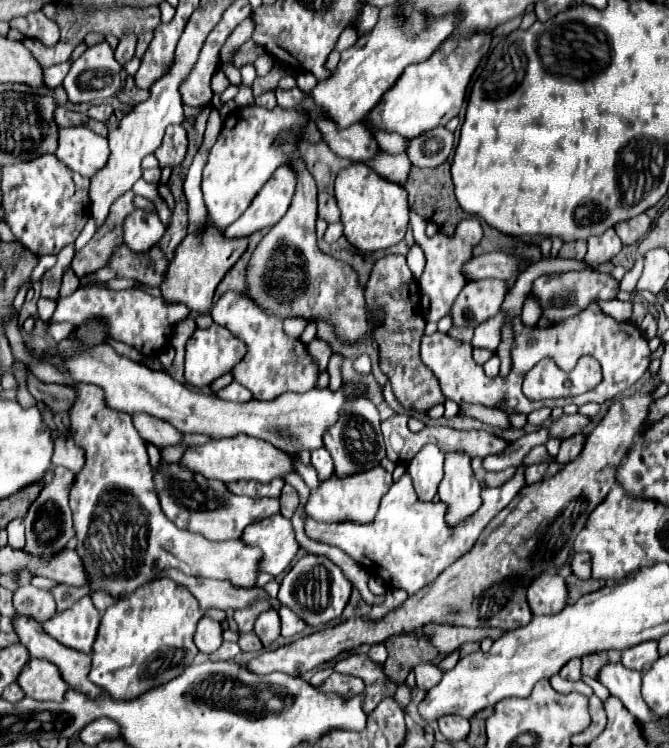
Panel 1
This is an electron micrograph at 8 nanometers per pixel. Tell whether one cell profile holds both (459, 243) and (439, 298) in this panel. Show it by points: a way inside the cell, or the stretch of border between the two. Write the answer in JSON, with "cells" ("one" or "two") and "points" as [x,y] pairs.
{"cells":"one","points":[[436,292]]}

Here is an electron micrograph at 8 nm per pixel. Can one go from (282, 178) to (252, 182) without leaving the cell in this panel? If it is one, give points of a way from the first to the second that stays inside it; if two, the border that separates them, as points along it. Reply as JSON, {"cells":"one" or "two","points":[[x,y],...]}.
{"cells":"two","points":[[238,219],[246,211],[246,208],[250,206],[256,194],[264,187],[264,184],[272,177],[272,174],[280,166],[289,163]]}

